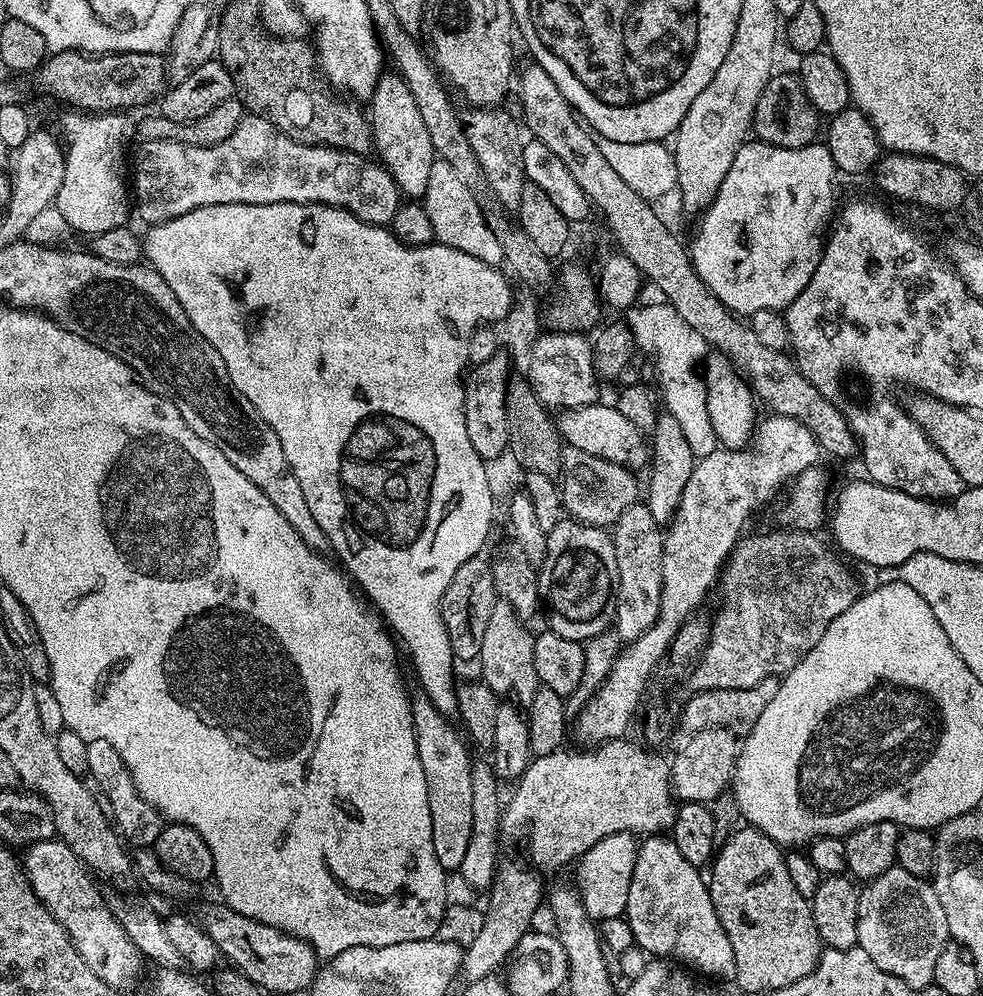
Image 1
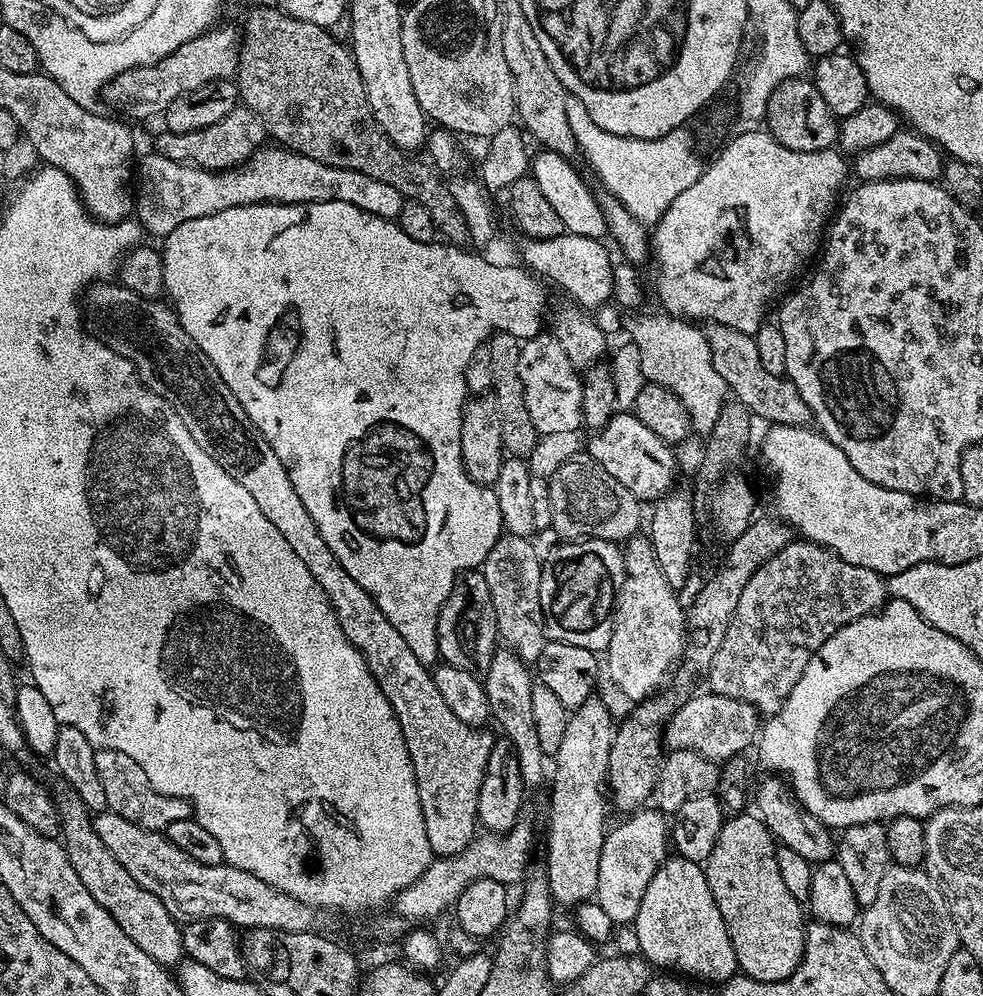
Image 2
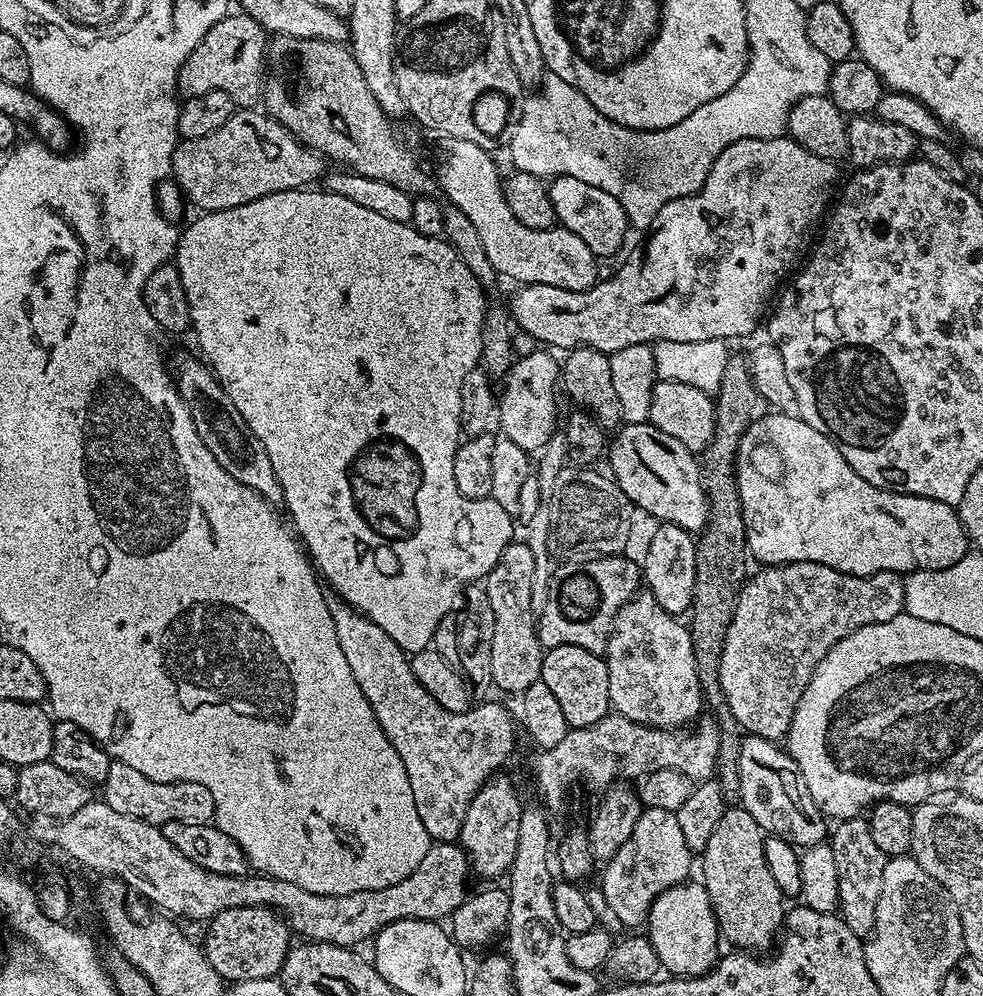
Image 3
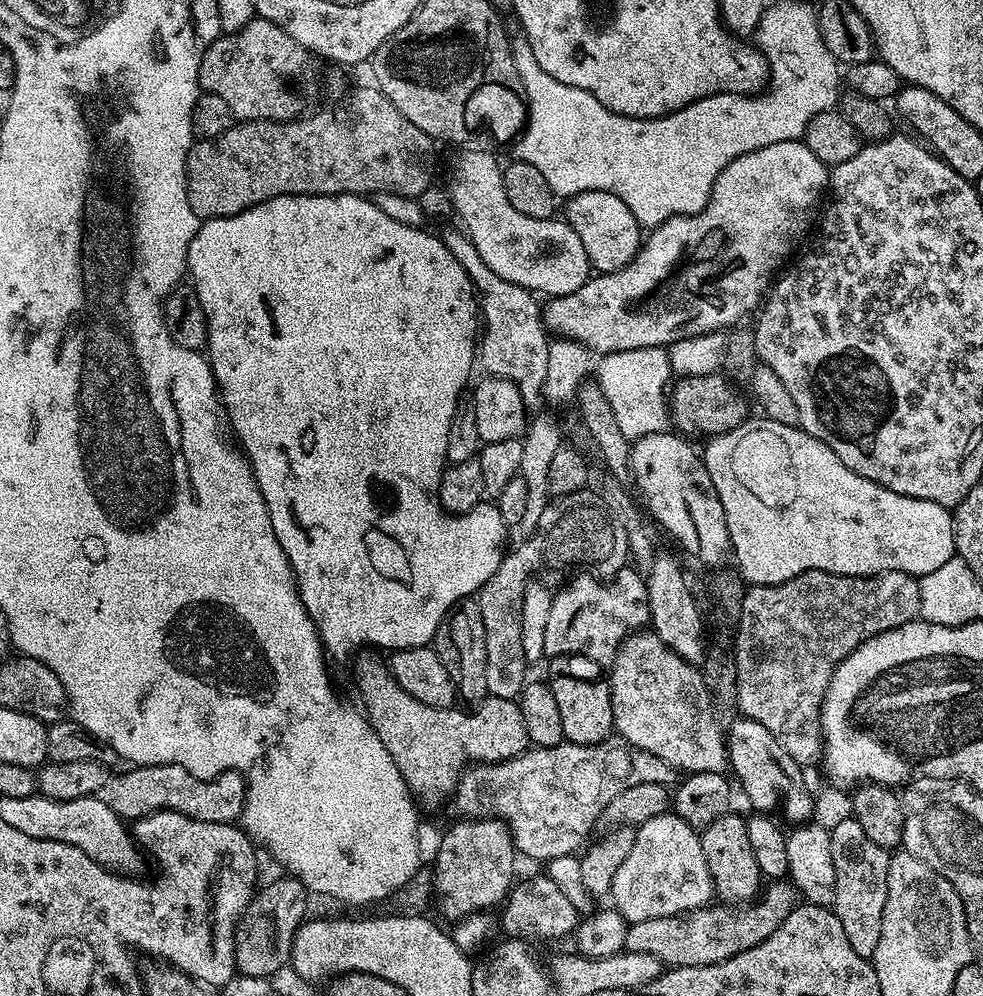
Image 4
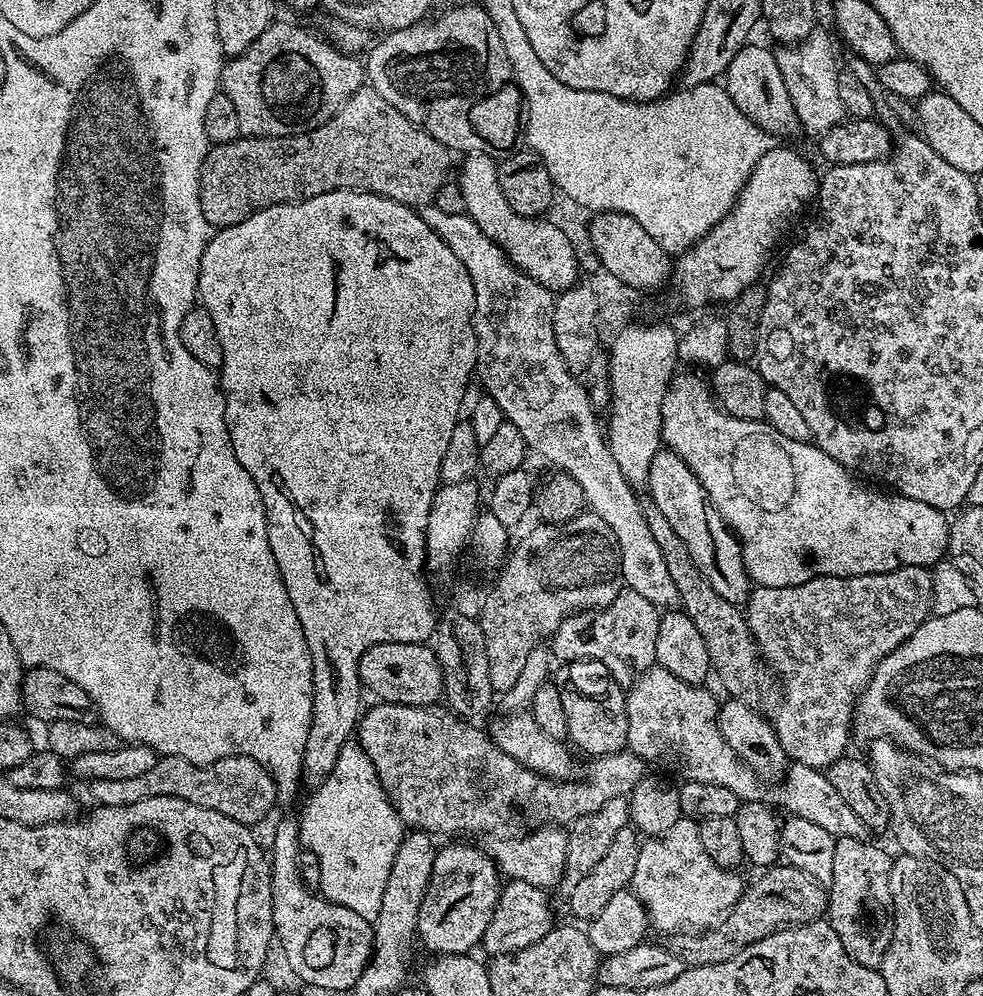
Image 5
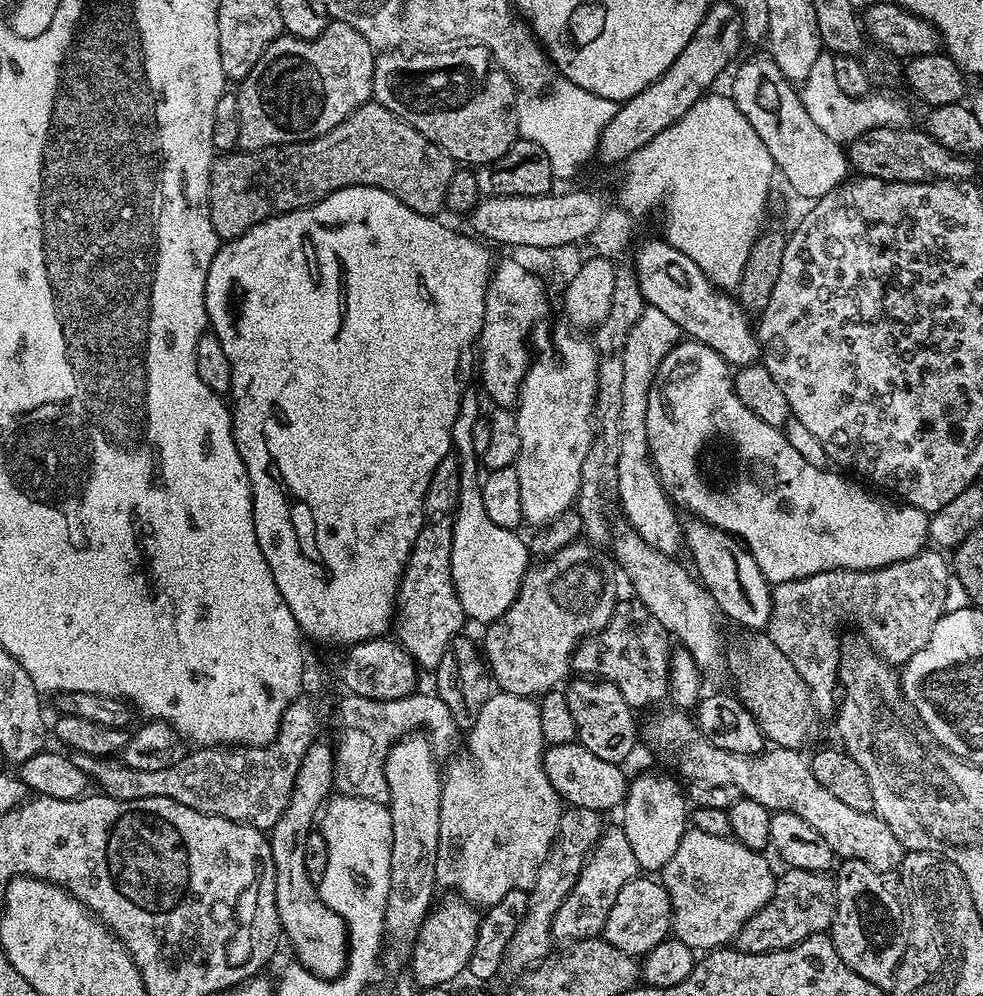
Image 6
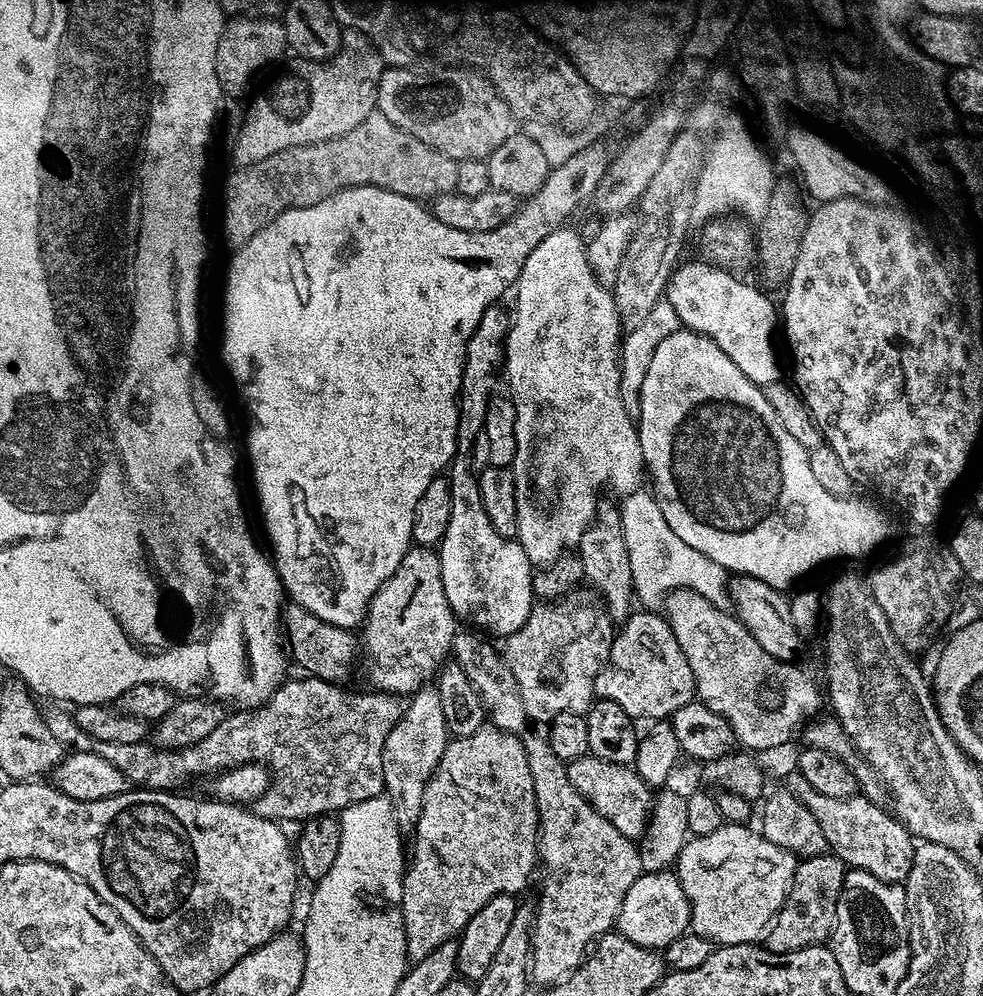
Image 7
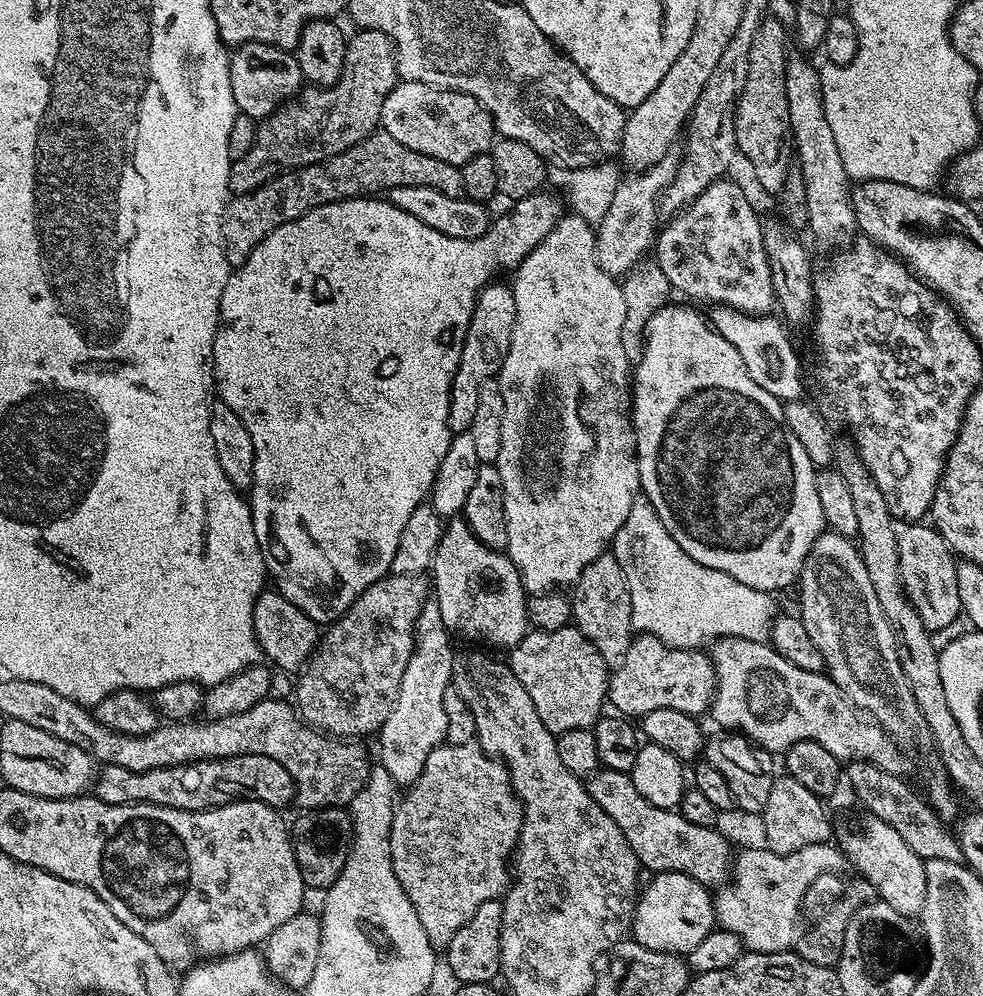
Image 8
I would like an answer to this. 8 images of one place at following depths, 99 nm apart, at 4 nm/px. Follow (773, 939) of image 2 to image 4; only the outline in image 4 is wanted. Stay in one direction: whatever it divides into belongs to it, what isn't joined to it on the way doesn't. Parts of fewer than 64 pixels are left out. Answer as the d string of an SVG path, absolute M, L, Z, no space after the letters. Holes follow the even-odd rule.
M729 814L710 822L700 832L702 854L706 854L706 866L710 870L712 887L728 906L743 906L756 899L762 888L762 877L754 850L750 850L750 837L746 835L746 819L743 815Z

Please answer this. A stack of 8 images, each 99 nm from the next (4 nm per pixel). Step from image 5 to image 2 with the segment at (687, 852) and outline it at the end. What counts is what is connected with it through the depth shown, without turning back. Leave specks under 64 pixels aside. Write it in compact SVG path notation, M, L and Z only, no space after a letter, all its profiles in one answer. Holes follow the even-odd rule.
M645 806L621 820L624 821L604 837L594 900L610 916L613 925L628 926L636 919L650 878L670 855L670 828L665 813L652 806Z

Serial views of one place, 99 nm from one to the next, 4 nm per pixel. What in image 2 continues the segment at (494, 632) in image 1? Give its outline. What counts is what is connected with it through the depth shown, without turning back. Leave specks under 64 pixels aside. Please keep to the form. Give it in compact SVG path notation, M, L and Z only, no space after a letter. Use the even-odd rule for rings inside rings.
M497 650L492 655L488 672L484 677L486 698L490 702L491 719L500 723L503 739L512 743L514 754L518 758L518 770L522 770L525 785L545 783L544 760L546 753L538 743L538 733L534 730L533 707L530 706L530 690L534 683L529 665L512 650Z

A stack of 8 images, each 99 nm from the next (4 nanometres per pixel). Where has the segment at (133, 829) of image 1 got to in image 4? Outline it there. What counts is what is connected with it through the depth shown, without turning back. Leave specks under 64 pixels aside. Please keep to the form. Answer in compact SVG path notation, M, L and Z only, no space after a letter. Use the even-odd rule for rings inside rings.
M142 764L127 769L129 772L109 774L106 778L106 786L102 786L99 797L114 814L118 814L125 822L135 822L144 816L155 812L177 812L186 814L198 822L214 822L215 824L232 824L241 819L244 810L244 789L246 780L241 773L223 772L214 780L203 780L194 774L190 774L182 766L177 764Z

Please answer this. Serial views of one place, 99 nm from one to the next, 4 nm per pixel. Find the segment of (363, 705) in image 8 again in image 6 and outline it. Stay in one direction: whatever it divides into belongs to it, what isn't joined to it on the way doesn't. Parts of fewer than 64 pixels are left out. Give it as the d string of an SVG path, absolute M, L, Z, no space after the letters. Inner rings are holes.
M436 518L420 529L408 561L404 563L404 573L398 589L398 623L394 632L397 632L395 635L400 645L412 655L421 669L435 670L448 644L461 635L460 627L466 624L462 602L458 602L452 581L451 549L451 519Z

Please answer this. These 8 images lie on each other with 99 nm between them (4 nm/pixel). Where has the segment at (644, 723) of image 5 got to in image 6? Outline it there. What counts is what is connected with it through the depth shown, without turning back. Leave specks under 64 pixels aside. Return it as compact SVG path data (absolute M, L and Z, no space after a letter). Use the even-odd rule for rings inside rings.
M667 706L667 707L668 708L661 707L659 710L656 710L656 711L661 710L661 712L654 713L653 716L650 717L649 720L645 722L645 724L644 724L644 721L642 724L643 743L644 743L644 740L646 743L648 743L649 750L652 751L653 754L656 755L657 758L660 759L661 762L665 764L665 766L663 766L665 769L671 770L673 773L675 773L675 775L677 777L683 778L685 781L688 781L688 782L706 782L707 784L710 784L712 786L738 786L738 790L740 791L741 796L745 796L746 798L750 798L754 802L762 802L762 806L766 806L768 808L768 811L771 813L773 813L773 812L789 812L790 814L798 814L798 818L802 818L803 820L805 820L805 822L808 823L809 826L814 826L814 830L818 830L818 834L822 834L822 838L826 838L826 846L830 846L830 850L832 851L833 857L839 858L841 861L861 860L862 862L866 862L867 864L869 864L870 867L873 868L874 870L878 870L879 872L882 872L885 874L891 874L891 872L895 873L897 871L897 869L899 869L901 862L903 862L903 860L904 860L904 853L905 853L906 849L904 849L904 847L902 846L902 842L898 842L898 838L894 838L893 832L890 831L890 826L886 826L886 822L882 822L882 818L880 816L876 815L875 811L863 812L862 810L854 810L852 807L846 806L846 802L838 802L838 798L834 798L834 794L830 794L830 790L826 790L826 786L822 786L822 782L818 782L818 778L814 778L814 770L812 769L811 759L809 759L809 757L807 755L803 756L804 752L801 751L801 749L799 749L799 748L786 749L786 748L780 748L780 747L773 747L771 750L765 750L762 752L755 752L754 754L734 754L730 750L722 750L718 746L714 746L714 742L712 740L709 740L708 737L703 736L700 733L699 728L696 727L695 719L693 719L693 717L691 715L689 715L689 713L687 711L681 710L680 708L675 707L675 706Z

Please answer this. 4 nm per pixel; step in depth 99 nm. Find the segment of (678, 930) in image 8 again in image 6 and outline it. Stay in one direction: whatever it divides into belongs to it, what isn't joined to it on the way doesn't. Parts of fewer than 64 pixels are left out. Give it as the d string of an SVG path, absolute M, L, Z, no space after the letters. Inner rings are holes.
M648 874L637 875L636 879L626 882L626 886L618 890L618 898L614 898L614 906L610 906L610 914L606 914L602 933L602 939L610 942L610 946L618 946L618 950L637 958L643 958L650 950L654 950L654 946L658 946L658 942L669 939L672 932L670 894L659 879L651 880L651 878L653 877Z

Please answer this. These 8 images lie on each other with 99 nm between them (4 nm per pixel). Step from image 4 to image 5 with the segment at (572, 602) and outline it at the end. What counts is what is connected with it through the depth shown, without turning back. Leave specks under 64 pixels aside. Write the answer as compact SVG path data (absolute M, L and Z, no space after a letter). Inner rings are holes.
M625 587L610 606L567 616L550 637L551 655L560 662L597 660L621 685L631 685L639 673L656 664L655 642L661 615L654 602Z

